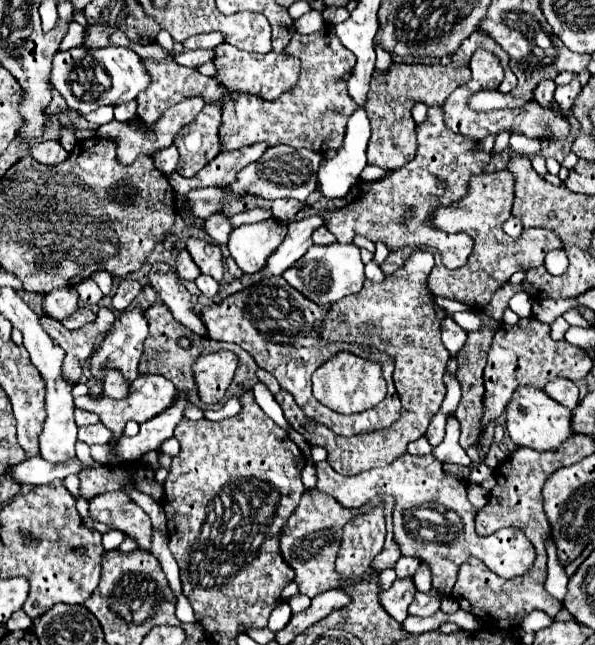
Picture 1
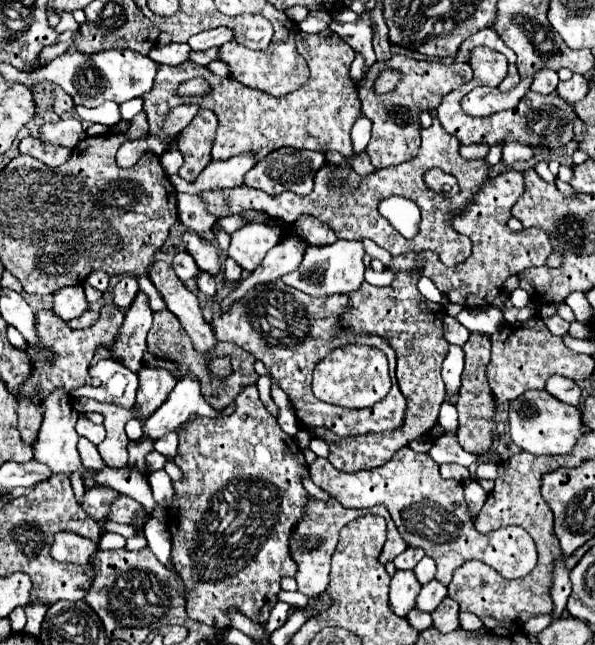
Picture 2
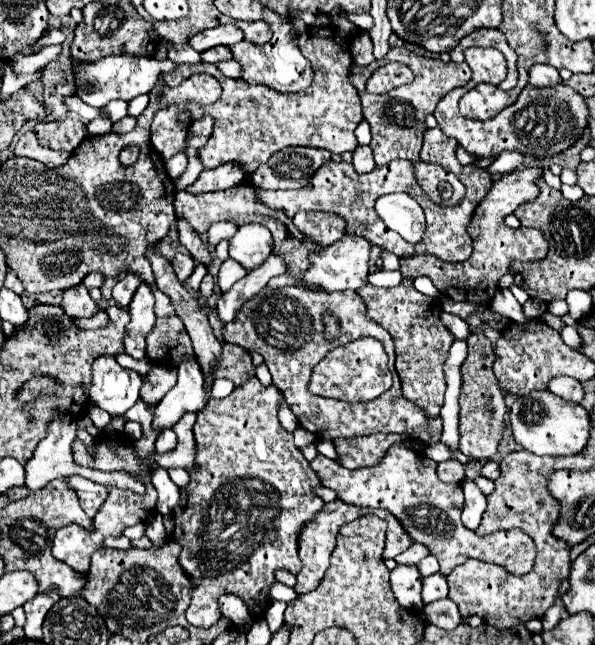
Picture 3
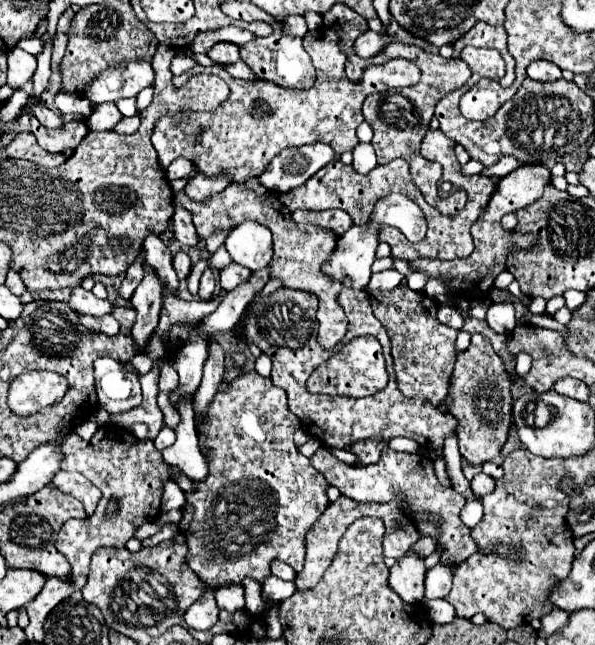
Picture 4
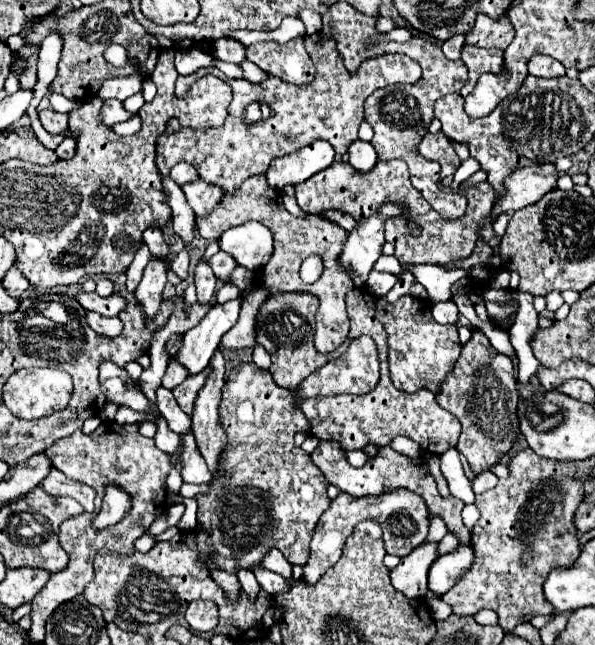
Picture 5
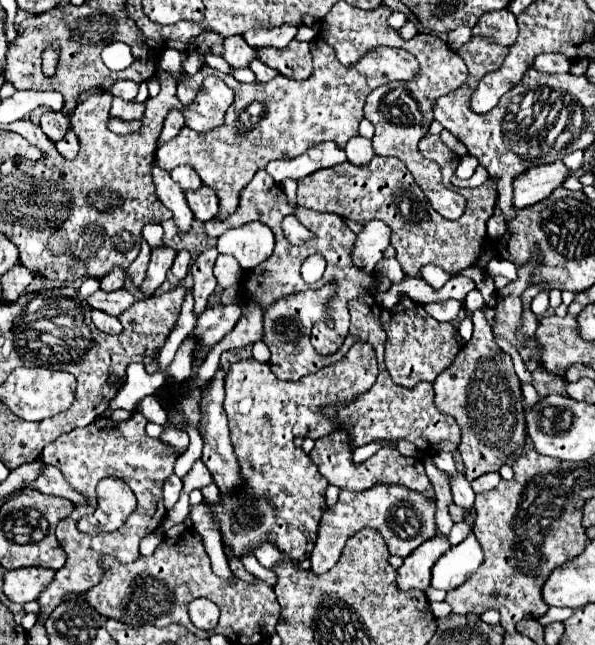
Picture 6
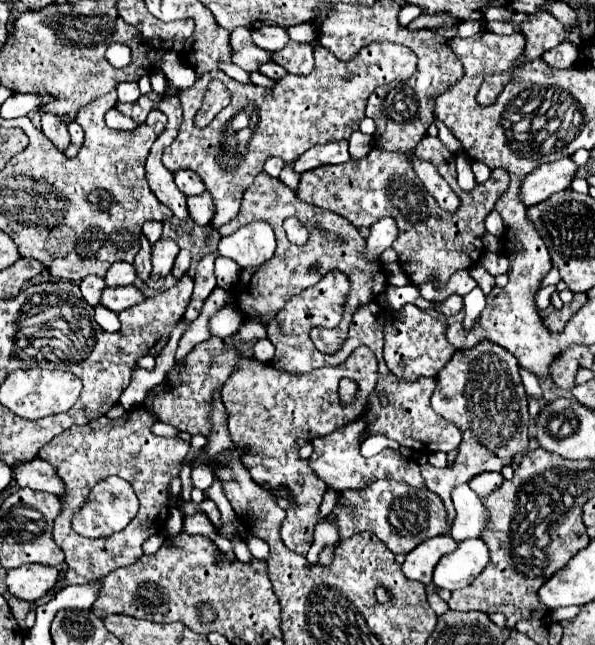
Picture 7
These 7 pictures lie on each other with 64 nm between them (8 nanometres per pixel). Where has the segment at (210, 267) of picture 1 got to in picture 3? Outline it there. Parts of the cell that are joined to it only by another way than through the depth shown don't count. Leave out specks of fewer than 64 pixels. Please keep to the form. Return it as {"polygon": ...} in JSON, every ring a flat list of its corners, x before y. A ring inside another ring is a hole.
{"polygon":[[178,220,178,232,180,232,180,242,186,246,186,250,190,252,190,256,194,256,194,260,198,264,210,266,212,264,212,256,204,244,204,240,192,230,192,226,186,220]]}

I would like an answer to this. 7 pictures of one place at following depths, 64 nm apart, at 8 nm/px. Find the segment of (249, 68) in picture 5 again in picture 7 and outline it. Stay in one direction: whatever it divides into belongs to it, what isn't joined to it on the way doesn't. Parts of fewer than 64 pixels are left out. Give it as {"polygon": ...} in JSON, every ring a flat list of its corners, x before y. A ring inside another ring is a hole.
{"polygon":[[264,63,261,65,259,72,271,79,280,79,286,75,286,70,275,63]]}

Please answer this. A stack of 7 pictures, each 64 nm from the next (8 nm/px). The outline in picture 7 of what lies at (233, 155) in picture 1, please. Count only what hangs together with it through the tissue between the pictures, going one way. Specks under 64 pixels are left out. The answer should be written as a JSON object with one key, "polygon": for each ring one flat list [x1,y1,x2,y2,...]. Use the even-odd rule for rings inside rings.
{"polygon":[[206,190,200,196,192,196,192,198,188,196,188,210,190,210,190,218,194,222,198,222,200,226,210,224,210,220,216,214,216,208,214,208,214,202,212,202,212,194]]}

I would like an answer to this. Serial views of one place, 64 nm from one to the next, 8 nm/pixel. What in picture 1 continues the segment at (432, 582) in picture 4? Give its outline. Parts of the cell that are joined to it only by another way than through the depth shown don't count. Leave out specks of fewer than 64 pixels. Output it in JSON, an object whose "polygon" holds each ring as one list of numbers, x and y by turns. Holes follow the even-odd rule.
{"polygon":[[432,590,432,594,416,594,414,602,408,608,410,616,432,616,440,608,442,594,438,590]]}

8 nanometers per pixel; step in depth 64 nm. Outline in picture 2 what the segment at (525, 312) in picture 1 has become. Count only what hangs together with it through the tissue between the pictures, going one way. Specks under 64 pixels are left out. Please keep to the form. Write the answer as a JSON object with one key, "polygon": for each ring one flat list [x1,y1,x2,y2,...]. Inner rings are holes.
{"polygon":[[516,288,514,292,510,292,510,302,514,308,526,308,530,304,530,296,522,288]]}

